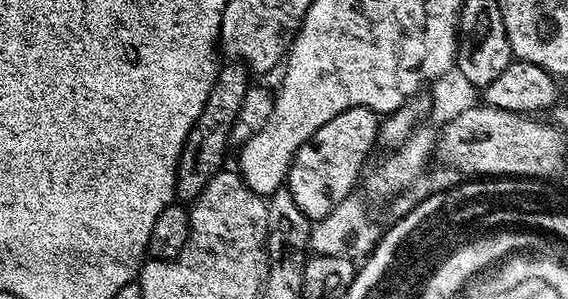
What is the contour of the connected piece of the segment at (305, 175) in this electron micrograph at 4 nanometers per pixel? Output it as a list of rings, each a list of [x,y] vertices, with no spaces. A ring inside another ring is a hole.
[[[354,107],[342,111],[342,115],[334,115],[330,123],[322,123],[314,135],[294,155],[292,165],[288,169],[286,188],[294,195],[294,203],[298,203],[298,211],[308,216],[315,223],[330,215],[330,211],[354,193],[356,180],[364,169],[364,160],[376,149],[377,133],[381,118],[372,109]]]

